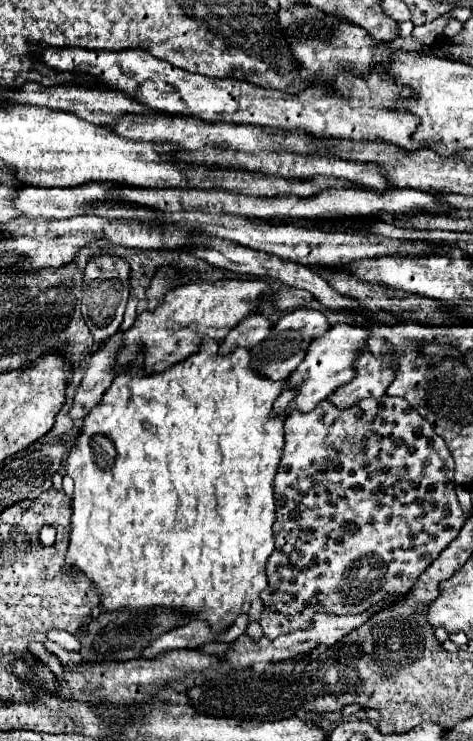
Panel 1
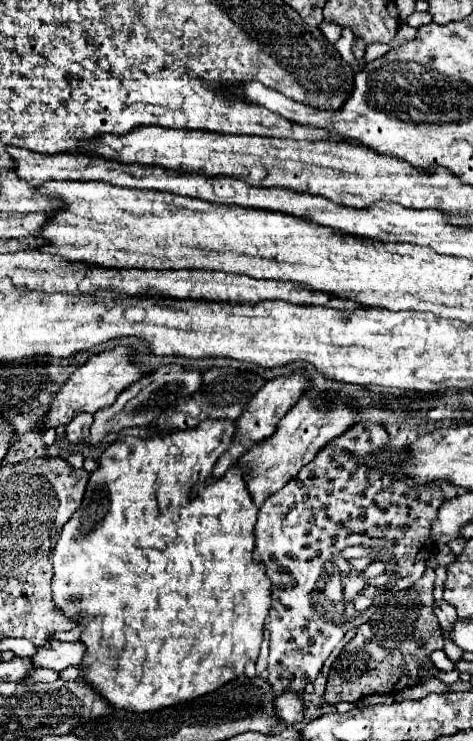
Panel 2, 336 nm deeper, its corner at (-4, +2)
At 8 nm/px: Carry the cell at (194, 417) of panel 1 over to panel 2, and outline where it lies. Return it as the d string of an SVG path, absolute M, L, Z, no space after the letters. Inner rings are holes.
M209 418L209 420L203 420L201 424L197 424L195 428L189 428L189 430L175 430L175 432L171 432L171 434L167 434L167 432L153 432L153 436L151 436L151 438L145 438L145 440L143 440L143 438L121 438L121 440L113 442L113 444L107 446L105 452L99 456L99 460L97 460L99 468L91 474L91 478L89 478L89 482L87 482L87 492L85 492L85 498L83 498L83 502L81 502L81 508L79 508L79 510L71 516L71 520L63 526L61 536L59 536L59 540L57 540L57 546L55 546L55 550L51 552L51 554L53 554L53 572L55 572L55 574L53 574L53 582L51 582L53 600L55 600L55 604L59 604L59 608L63 610L63 614L65 614L67 618L75 618L77 624L83 626L83 632L81 632L81 638L79 638L79 640L87 646L87 654L85 654L85 660L83 660L83 664L81 664L81 666L83 666L81 678L87 680L89 684L93 684L95 690L101 692L103 698L109 700L109 704L115 706L115 708L125 708L125 710L133 710L133 712L147 712L147 710L149 710L149 712L155 712L155 710L159 710L159 708L167 708L167 706L173 706L173 704L185 702L185 700L193 700L193 698L197 698L197 696L203 696L203 694L207 694L207 692L213 692L213 690L221 688L223 684L231 682L233 678L237 678L237 676L243 672L243 668L245 668L245 664L247 664L249 660L257 660L257 656L259 656L259 646L261 646L261 640L263 640L263 624L265 624L265 618L267 618L267 614L269 614L269 588L271 588L271 580L267 578L265 566L259 564L259 562L255 562L255 558L253 558L253 550L255 550L253 526L255 526L255 520L257 520L257 506L255 506L255 502L251 500L251 494L247 492L247 482L245 482L243 468L233 466L221 480L211 480L213 466L215 466L217 458L219 458L223 452L229 450L231 440L235 438L235 432L237 432L235 420Z

